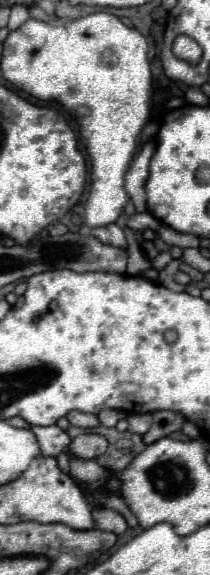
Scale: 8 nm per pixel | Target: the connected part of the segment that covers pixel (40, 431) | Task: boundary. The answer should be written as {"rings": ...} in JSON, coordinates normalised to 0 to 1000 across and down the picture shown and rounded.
{"rings":[[[148,741],[186,779],[214,793],[271,793],[319,783],[338,762],[281,741]]]}

